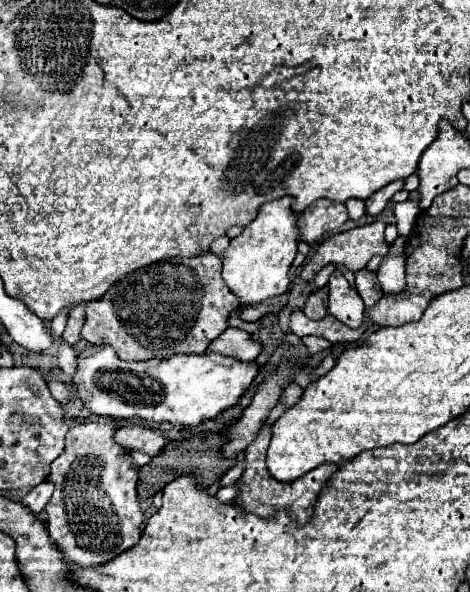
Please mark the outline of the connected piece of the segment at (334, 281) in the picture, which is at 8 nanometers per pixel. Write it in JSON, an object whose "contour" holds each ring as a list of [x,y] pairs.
{"contour":[[[335,272],[329,278],[329,314],[347,324],[359,328],[363,322],[365,304],[357,294],[355,286],[345,278],[343,272]]]}

